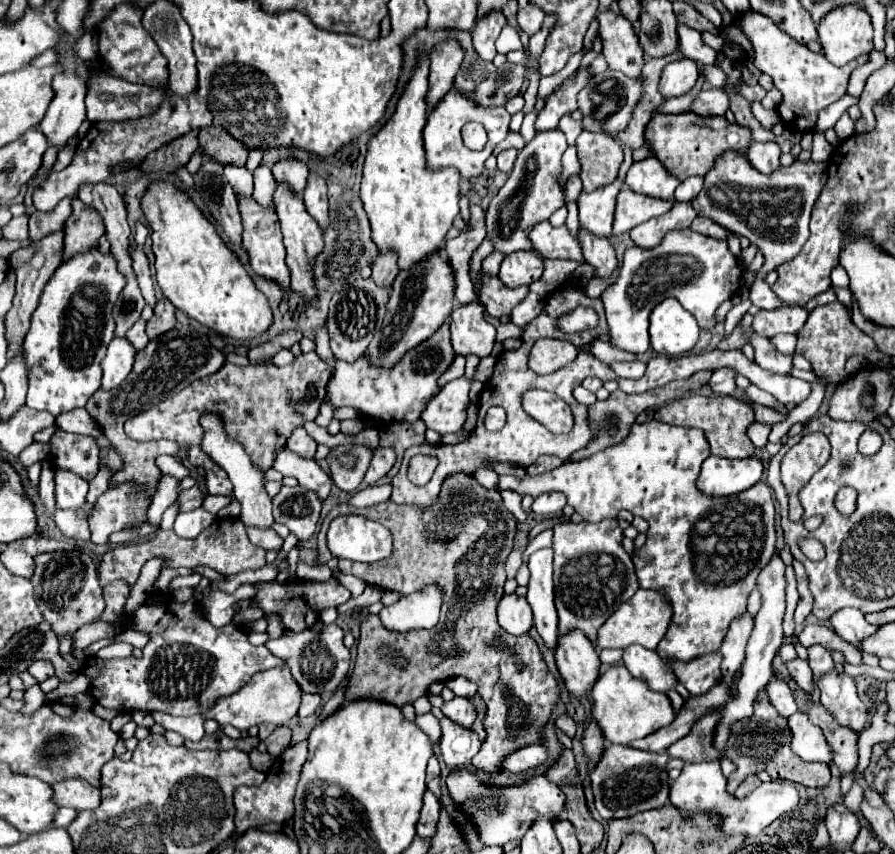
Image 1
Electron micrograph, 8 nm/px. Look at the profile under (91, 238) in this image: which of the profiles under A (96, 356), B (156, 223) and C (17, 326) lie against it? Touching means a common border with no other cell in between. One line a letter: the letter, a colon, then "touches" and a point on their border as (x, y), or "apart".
A: touches (80, 253)
B: apart
C: touches (62, 246)

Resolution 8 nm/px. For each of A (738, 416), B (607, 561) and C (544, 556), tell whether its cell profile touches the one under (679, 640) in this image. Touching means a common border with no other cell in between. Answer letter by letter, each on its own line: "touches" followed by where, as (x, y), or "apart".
A: touches (687, 427)
B: touches (634, 571)
C: apart

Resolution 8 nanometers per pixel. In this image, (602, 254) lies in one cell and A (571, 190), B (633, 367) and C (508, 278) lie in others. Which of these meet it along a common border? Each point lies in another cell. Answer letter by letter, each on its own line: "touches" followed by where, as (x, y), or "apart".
A: apart
B: apart
C: apart

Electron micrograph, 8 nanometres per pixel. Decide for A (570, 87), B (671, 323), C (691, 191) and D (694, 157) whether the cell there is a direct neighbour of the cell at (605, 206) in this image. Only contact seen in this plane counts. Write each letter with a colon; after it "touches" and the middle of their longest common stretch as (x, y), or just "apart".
A: apart
B: apart
C: apart
D: apart

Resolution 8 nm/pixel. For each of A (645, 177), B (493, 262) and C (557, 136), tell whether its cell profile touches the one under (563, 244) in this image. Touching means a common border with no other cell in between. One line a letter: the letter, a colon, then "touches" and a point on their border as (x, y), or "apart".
A: apart
B: apart
C: touches (530, 230)

